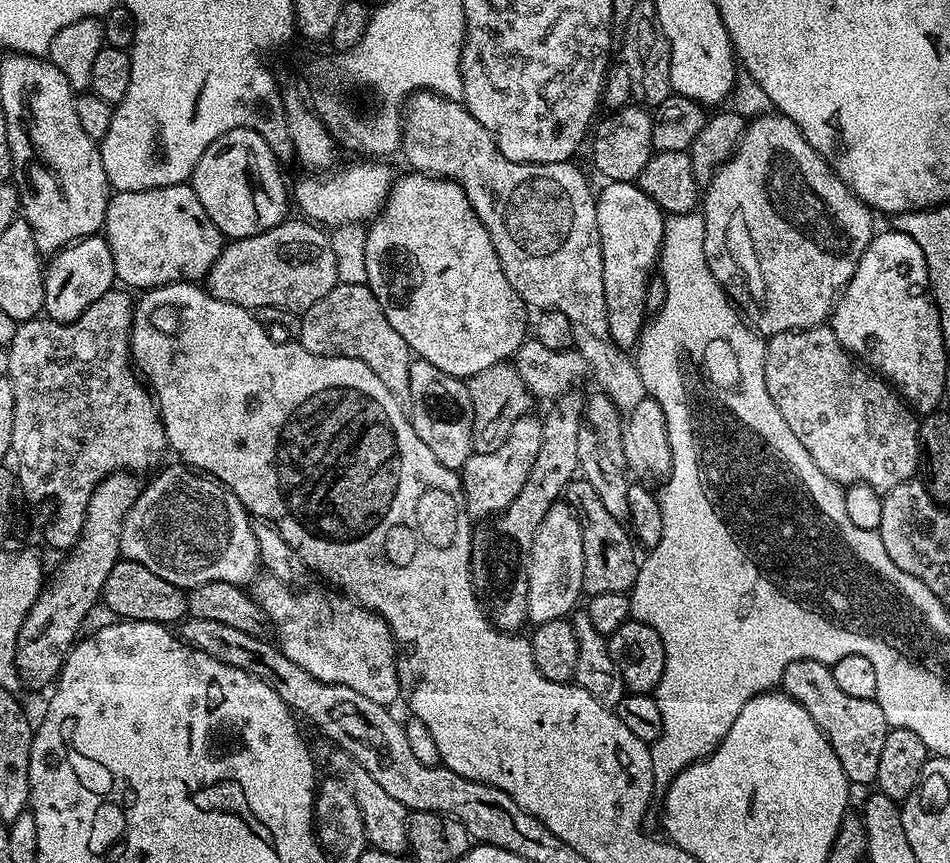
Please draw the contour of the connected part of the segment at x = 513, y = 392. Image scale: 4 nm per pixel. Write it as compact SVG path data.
M505 362L478 370L478 374L467 377L470 390L470 402L474 402L474 434L472 435L473 452L493 452L506 442L506 434L514 427L518 418L533 411L534 397L532 391L522 382L515 363Z

